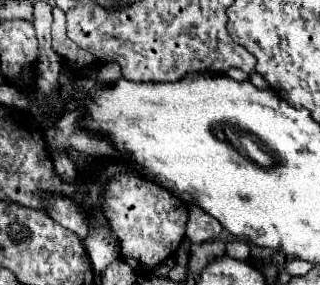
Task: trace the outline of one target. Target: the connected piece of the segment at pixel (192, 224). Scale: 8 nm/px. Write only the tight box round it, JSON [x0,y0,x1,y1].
[186,205,222,243]

